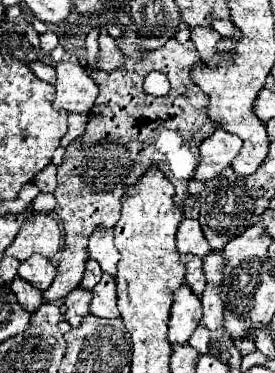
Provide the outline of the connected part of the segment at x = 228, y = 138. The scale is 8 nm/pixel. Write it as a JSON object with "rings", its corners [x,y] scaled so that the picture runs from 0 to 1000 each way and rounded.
{"rings":[[[782,346],[782,357],[753,367],[724,399],[731,421],[709,458],[709,485],[760,485],[840,442],[876,399],[876,373],[862,362],[811,357],[811,346]]]}

